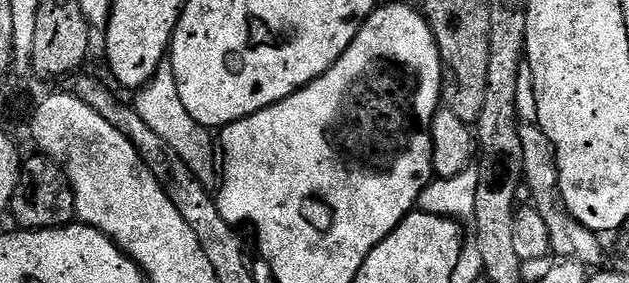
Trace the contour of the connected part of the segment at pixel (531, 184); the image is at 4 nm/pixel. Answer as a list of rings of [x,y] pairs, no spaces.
[[[524,124],[519,127],[522,148],[524,149],[524,177],[522,179],[526,190],[532,193],[531,205],[546,220],[546,229],[550,232],[552,254],[560,260],[591,263],[591,258],[600,254],[600,242],[597,231],[588,230],[578,220],[568,215],[563,202],[560,201],[560,181],[556,167],[556,153],[550,140],[541,132],[539,125]]]

